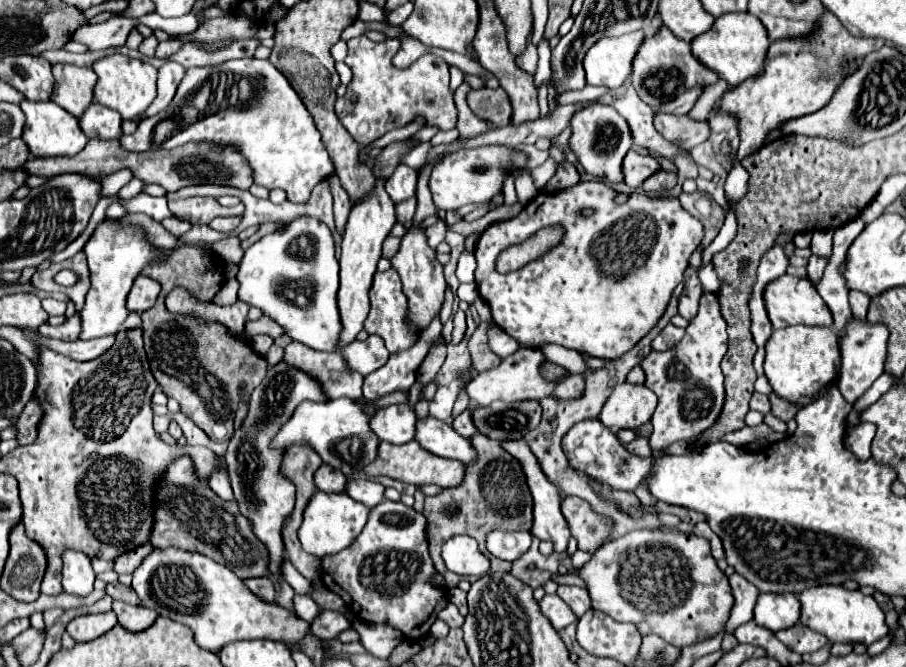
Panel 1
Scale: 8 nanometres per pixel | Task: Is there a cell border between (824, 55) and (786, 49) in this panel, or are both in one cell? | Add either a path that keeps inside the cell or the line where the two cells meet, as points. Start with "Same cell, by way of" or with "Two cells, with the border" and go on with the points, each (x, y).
Same cell, by way of (819, 50)

